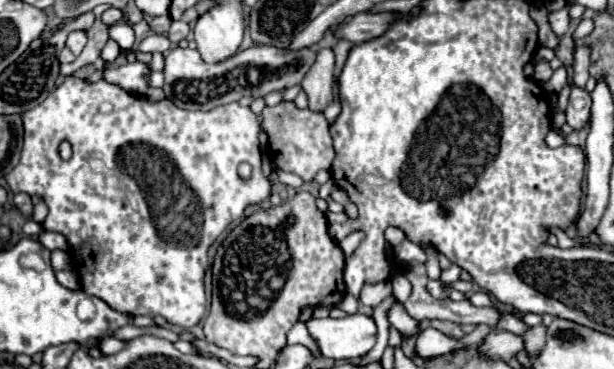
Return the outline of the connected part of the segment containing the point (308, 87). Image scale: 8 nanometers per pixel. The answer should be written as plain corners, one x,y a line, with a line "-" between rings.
330,48
320,50
316,64
306,74
302,90
308,94
308,108
322,112
334,100
334,54

